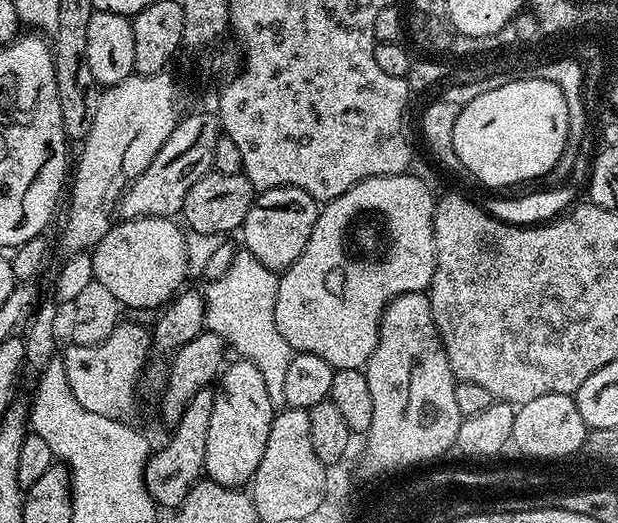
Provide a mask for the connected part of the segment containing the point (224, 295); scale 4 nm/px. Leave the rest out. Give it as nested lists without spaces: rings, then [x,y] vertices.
[[[245,249],[235,252],[227,271],[219,278],[208,283],[208,287],[203,290],[202,296],[205,303],[205,328],[223,339],[225,346],[228,346],[236,355],[254,363],[258,367],[258,372],[262,375],[262,380],[266,383],[266,392],[270,394],[270,403],[273,410],[279,411],[286,406],[285,380],[286,370],[290,367],[290,359],[294,355],[294,350],[286,339],[282,339],[282,331],[274,323],[274,305],[277,302],[277,283],[279,276],[271,269],[265,267],[258,259],[254,259]]]

